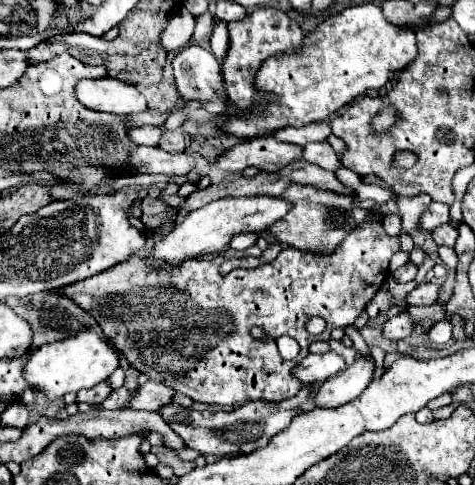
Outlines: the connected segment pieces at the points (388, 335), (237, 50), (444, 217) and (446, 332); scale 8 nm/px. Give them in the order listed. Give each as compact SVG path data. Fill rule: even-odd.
M397 313L393 315L389 321L383 323L383 339L389 339L389 341L399 341L399 339L405 339L413 329L413 323L409 319L409 313Z
M257 7L253 9L245 19L235 21L235 25L229 25L231 45L227 51L227 57L223 59L223 77L225 77L225 91L227 97L237 103L239 107L249 107L255 101L255 89L253 89L253 75L267 57L289 53L297 47L301 47L303 31L301 27L281 9L275 7Z
M433 201L433 203L429 205L429 209L423 213L419 227L425 229L425 231L431 231L431 229L435 229L435 227L439 227L439 225L443 225L443 223L449 223L449 221L451 221L449 205L447 205L447 203L437 203L437 201Z
M439 321L439 323L435 323L435 325L429 329L427 337L429 337L429 341L435 343L435 345L445 345L445 343L449 343L449 341L451 341L451 325L449 325L449 321Z

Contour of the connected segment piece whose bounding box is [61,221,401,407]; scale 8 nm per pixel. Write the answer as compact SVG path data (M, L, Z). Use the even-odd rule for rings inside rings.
M363 221L347 233L345 243L337 245L331 255L287 247L271 263L263 263L255 269L233 269L225 277L219 273L219 255L213 259L187 261L187 265L181 269L167 271L155 271L151 265L147 265L145 257L133 255L127 261L97 273L95 277L63 287L61 293L95 317L107 339L131 361L135 369L139 369L151 381L159 381L177 393L187 395L195 403L231 407L235 403L241 405L261 399L283 401L297 395L301 389L299 381L291 377L291 369L309 353L307 347L313 337L305 331L305 321L313 315L325 319L327 329L315 337L315 341L329 341L335 327L351 325L383 285L389 261L399 247L399 239L387 235L381 223ZM251 327L261 327L267 337L251 337ZM281 335L289 335L301 345L297 359L285 361L279 355L277 337Z

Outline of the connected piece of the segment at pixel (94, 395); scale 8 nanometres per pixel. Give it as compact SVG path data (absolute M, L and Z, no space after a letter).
M103 381L103 383L99 383L99 385L91 387L91 389L81 389L77 393L77 403L89 403L89 405L91 403L103 403L109 397L111 391L113 391L111 383Z

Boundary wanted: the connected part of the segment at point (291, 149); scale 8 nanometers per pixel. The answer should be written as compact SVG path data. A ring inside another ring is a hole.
M273 135L269 137L255 137L251 141L243 141L239 145L233 145L231 149L223 151L215 165L221 171L237 173L243 171L245 167L257 167L259 171L273 173L293 159L301 157L301 147L277 141Z

